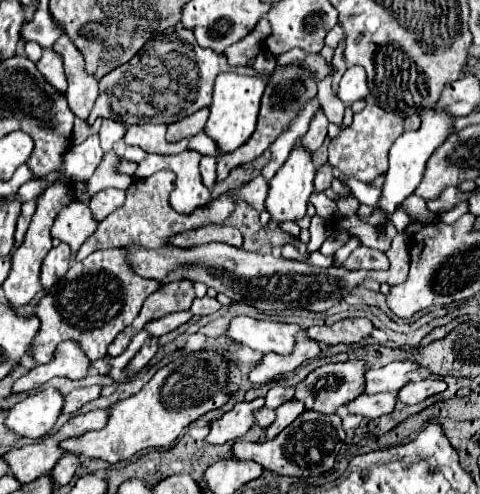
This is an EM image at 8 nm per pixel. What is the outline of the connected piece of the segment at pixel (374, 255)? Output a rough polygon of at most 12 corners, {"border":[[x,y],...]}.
{"border":[[357,247],[339,267],[387,269],[383,251]]}

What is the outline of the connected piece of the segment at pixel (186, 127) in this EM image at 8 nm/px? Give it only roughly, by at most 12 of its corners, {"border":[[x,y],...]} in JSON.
{"border":[[201,109],[167,127],[167,141],[203,131],[209,109]]}

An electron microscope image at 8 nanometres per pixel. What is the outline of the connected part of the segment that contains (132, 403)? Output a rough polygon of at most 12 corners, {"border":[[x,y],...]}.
{"border":[[185,353],[65,439],[109,463],[169,447],[227,403],[221,353]]}

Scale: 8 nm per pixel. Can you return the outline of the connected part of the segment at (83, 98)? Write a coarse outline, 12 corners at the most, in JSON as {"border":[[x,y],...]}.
{"border":[[69,37],[53,47],[63,59],[69,109],[87,119],[99,95],[97,79],[85,75],[83,57]]}

